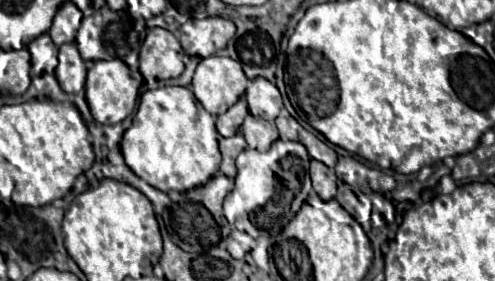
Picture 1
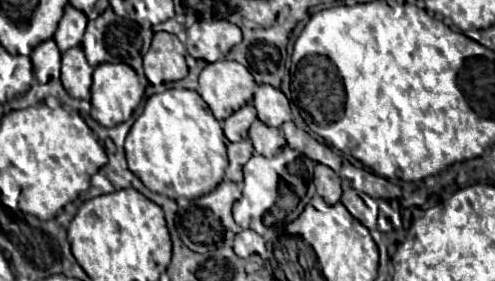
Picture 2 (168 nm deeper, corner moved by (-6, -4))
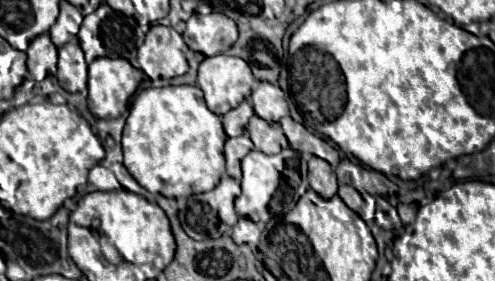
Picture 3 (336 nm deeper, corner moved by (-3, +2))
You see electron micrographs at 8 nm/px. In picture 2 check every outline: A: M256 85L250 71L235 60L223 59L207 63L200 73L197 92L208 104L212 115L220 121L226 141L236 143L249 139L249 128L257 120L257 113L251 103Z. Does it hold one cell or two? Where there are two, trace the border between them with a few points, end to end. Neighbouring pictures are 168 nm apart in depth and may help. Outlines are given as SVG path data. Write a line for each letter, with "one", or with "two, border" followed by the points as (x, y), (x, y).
A: two, border (250, 103), (247, 102), (242, 105), (220, 122)

